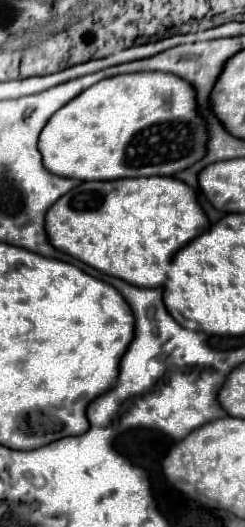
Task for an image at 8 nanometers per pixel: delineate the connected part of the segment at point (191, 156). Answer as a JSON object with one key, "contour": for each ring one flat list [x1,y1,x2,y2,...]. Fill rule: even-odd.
{"contour":[[124,74,124,76,112,76,106,80,100,80,98,84,90,86,76,98,72,98,66,106,62,106,42,128,40,138,38,138,38,150,42,154,42,164,50,174,62,176,62,178,76,178,76,180,118,180,118,178,138,178,138,176,170,176,180,170,186,170,194,162,198,162,206,154,206,142,208,142,208,132,206,132,206,122,196,114,196,92,188,82,180,82,180,78,172,78,172,74]]}

